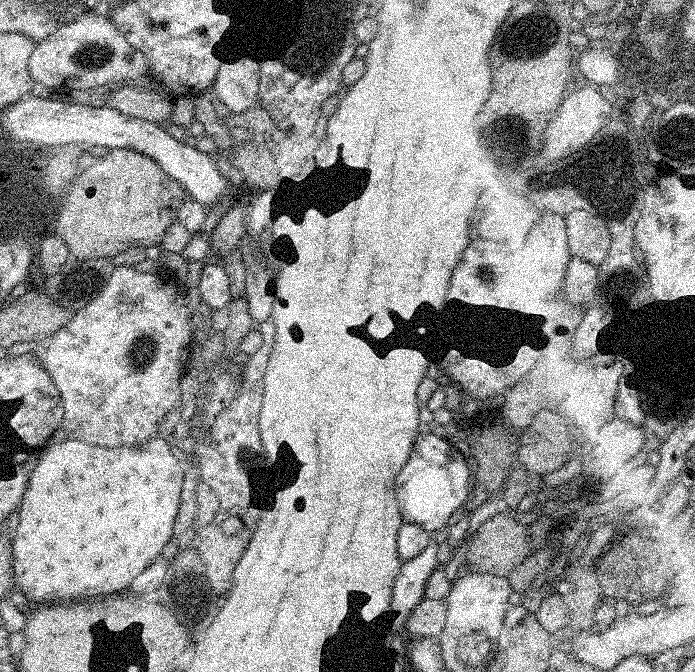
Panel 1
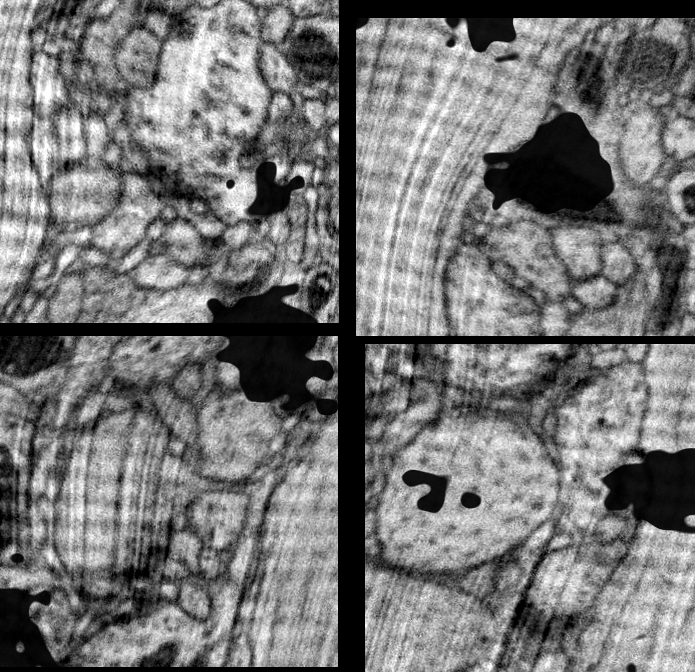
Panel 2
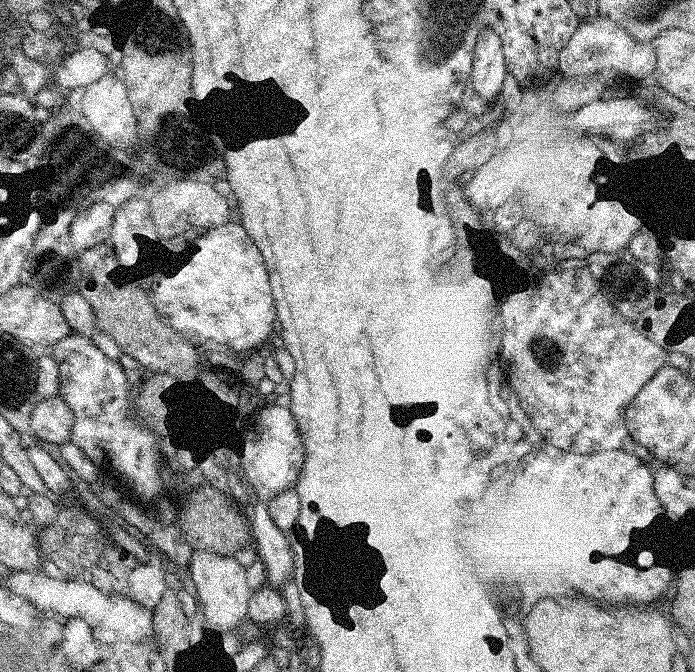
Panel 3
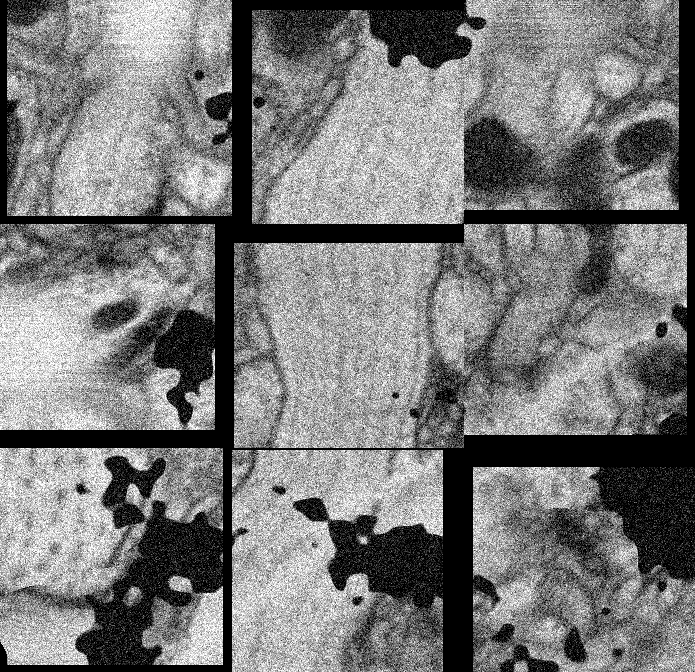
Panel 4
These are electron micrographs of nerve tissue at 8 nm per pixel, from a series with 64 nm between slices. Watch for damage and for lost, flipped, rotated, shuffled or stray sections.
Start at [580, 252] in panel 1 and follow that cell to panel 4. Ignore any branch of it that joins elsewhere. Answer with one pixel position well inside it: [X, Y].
[550, 240]

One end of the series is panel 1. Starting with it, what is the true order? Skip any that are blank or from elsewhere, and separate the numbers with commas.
1, 3, 4, 2

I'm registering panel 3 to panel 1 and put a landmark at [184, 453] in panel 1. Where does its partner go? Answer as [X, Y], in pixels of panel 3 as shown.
[509, 459]

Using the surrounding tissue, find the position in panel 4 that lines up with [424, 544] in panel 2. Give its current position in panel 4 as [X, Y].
[37, 568]

